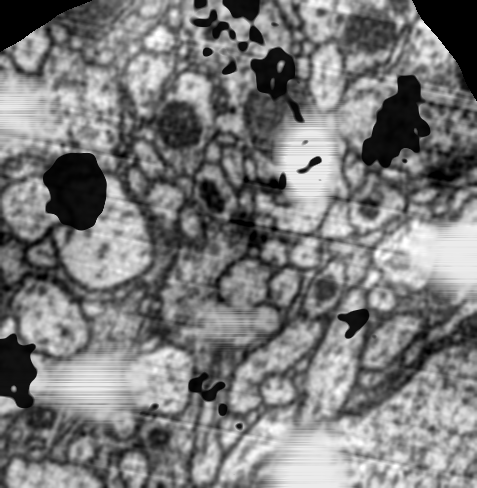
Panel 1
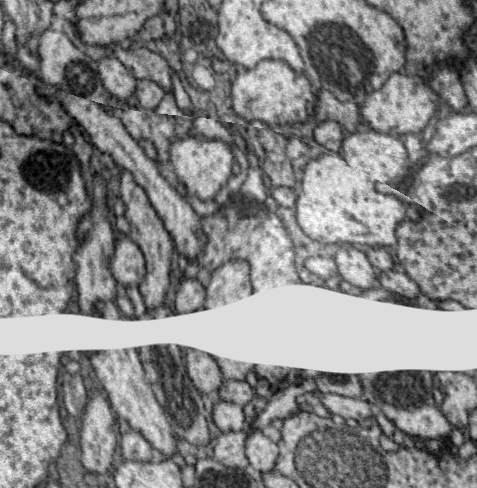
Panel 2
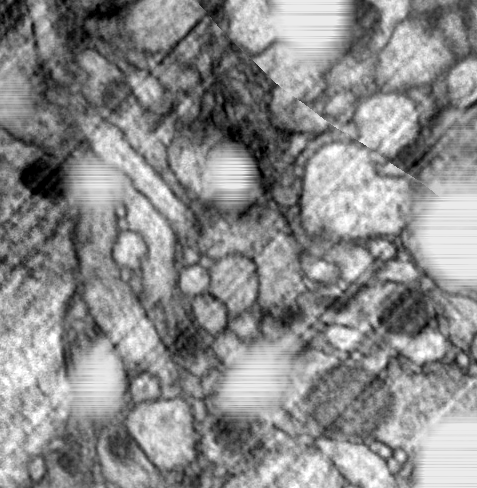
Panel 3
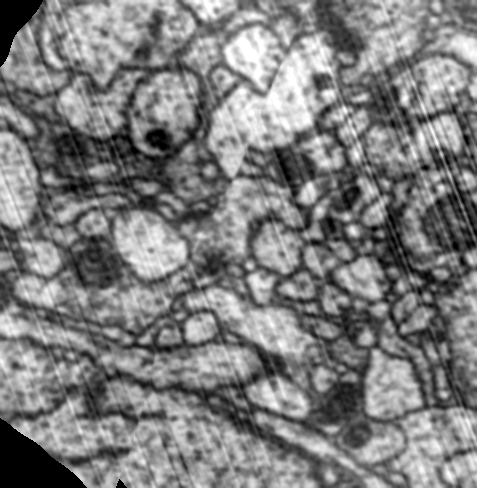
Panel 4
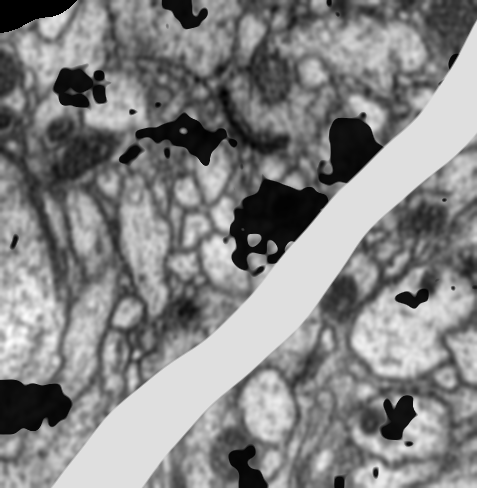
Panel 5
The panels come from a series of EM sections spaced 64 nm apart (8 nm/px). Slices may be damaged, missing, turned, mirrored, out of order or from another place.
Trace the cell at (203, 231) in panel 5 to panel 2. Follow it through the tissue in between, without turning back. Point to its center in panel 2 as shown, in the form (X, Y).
(207, 376)

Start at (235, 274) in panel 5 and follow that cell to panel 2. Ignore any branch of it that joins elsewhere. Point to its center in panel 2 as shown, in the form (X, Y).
(227, 292)

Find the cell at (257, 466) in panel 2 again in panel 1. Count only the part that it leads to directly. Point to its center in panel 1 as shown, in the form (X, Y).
(303, 215)

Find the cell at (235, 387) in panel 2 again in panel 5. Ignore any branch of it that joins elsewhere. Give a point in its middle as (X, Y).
(228, 216)

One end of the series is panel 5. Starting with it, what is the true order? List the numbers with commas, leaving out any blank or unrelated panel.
5, 4, 1, 3, 2

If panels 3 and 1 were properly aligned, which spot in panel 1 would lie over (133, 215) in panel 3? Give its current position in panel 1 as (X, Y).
(248, 404)

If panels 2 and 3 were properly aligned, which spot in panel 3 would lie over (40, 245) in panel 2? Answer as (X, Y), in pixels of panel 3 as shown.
(43, 245)

